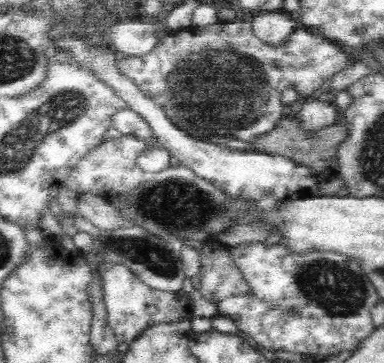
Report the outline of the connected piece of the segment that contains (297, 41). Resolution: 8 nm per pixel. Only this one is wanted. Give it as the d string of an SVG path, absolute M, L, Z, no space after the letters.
M249 19L243 21L227 21L218 22L204 28L188 26L168 38L164 38L162 42L154 50L144 54L144 56L126 56L118 55L116 57L116 73L128 78L138 87L140 93L144 97L152 100L152 103L160 108L161 112L166 114L166 118L172 122L172 125L176 126L180 131L190 135L190 137L196 140L216 143L220 142L218 138L226 138L226 146L230 146L228 142L230 140L244 140L244 142L254 142L256 138L260 138L269 134L274 128L278 127L278 124L282 121L282 113L284 106L282 104L281 96L282 92L286 90L287 86L296 86L299 91L299 95L302 98L315 96L319 88L324 84L328 83L329 80L338 72L352 67L354 64L359 62L357 54L352 51L348 51L346 48L334 43L334 41L319 35L318 33L313 33L308 31L308 29L299 27L295 30L294 34L288 38L288 42L283 46L278 46L278 48L272 48L267 44L264 44L255 34L251 28L251 22Z

